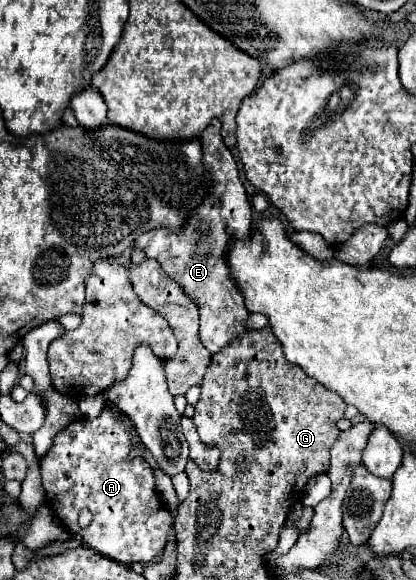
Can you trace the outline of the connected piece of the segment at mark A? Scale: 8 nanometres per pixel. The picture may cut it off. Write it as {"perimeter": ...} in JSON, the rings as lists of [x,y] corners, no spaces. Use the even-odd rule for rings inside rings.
{"perimeter":[[[107,407],[97,419],[75,419],[67,429],[63,429],[55,439],[51,449],[41,459],[41,477],[43,477],[43,489],[45,489],[45,501],[47,505],[57,513],[61,523],[71,531],[83,535],[83,541],[99,551],[101,555],[123,563],[151,563],[155,555],[159,555],[165,549],[167,533],[171,531],[171,513],[165,511],[157,491],[155,491],[155,479],[153,471],[147,461],[141,457],[131,457],[129,451],[133,449],[133,431],[129,421],[119,421]],[[81,509],[89,509],[93,513],[93,521],[89,527],[81,529],[77,519]]]}

